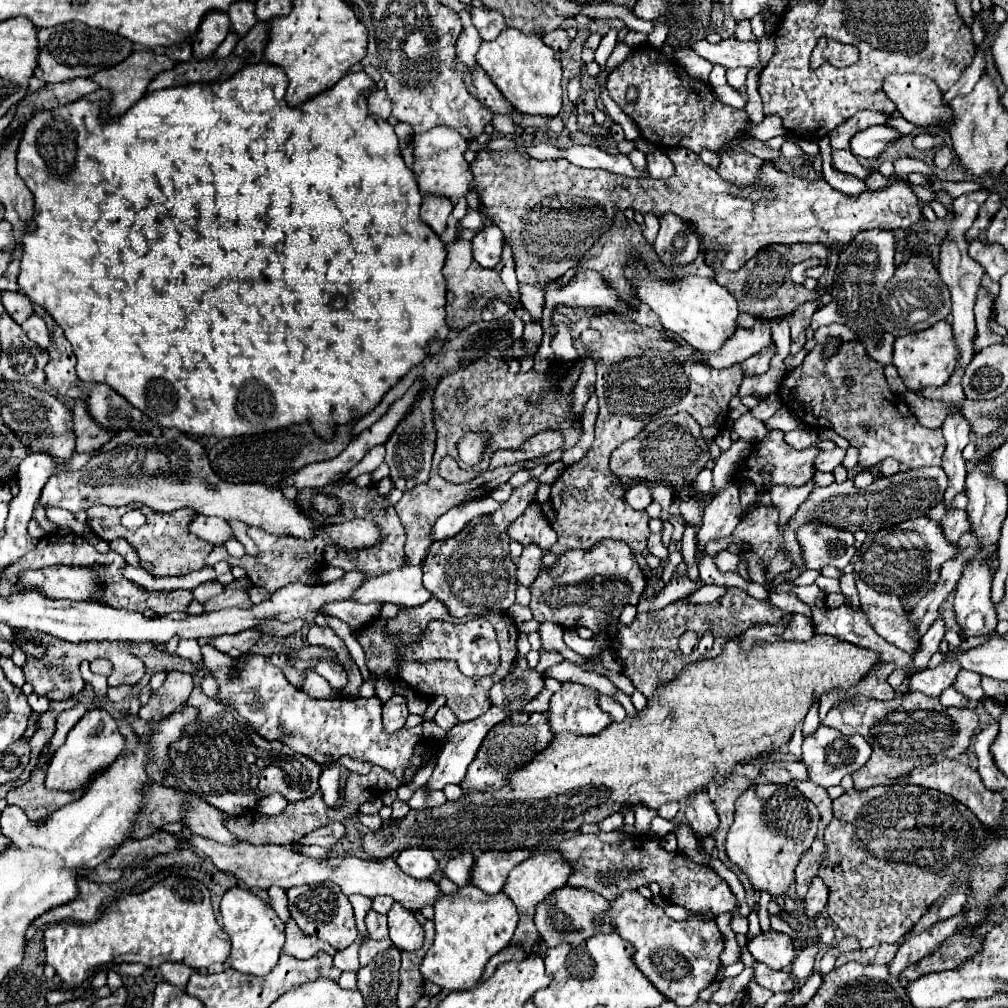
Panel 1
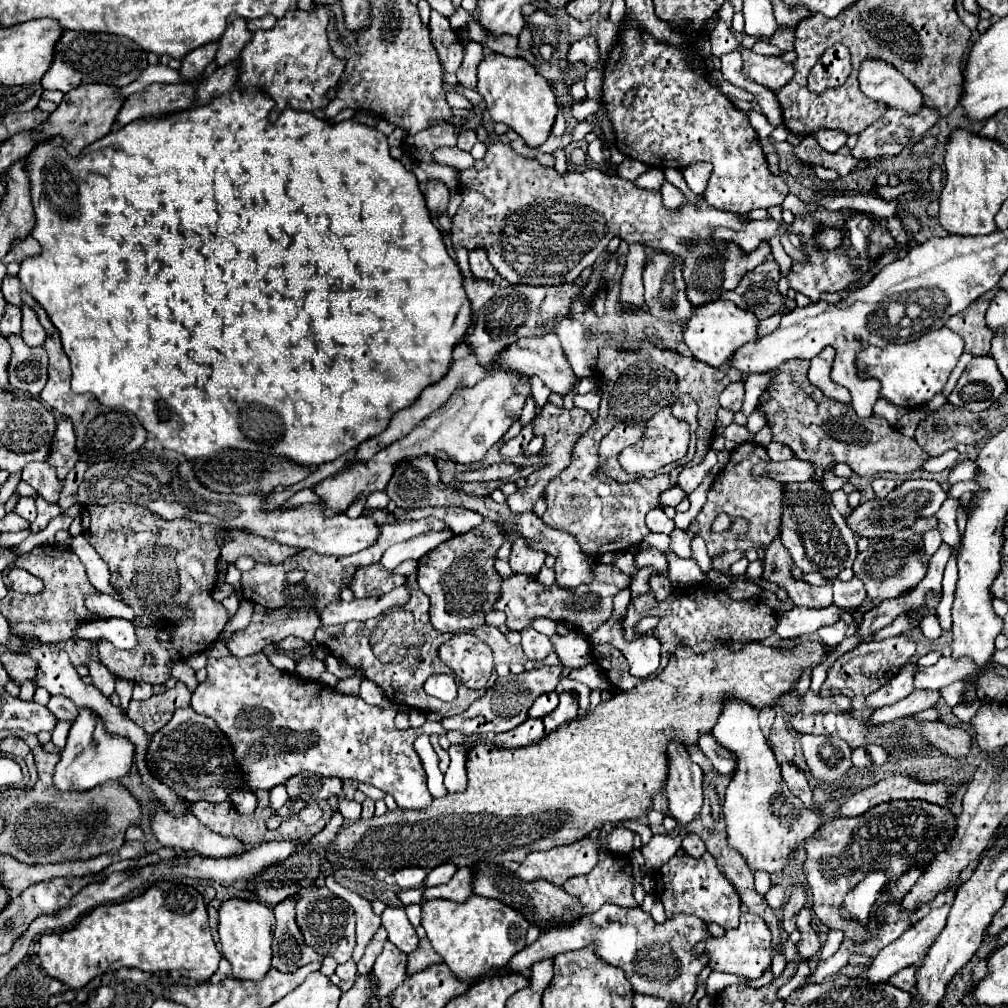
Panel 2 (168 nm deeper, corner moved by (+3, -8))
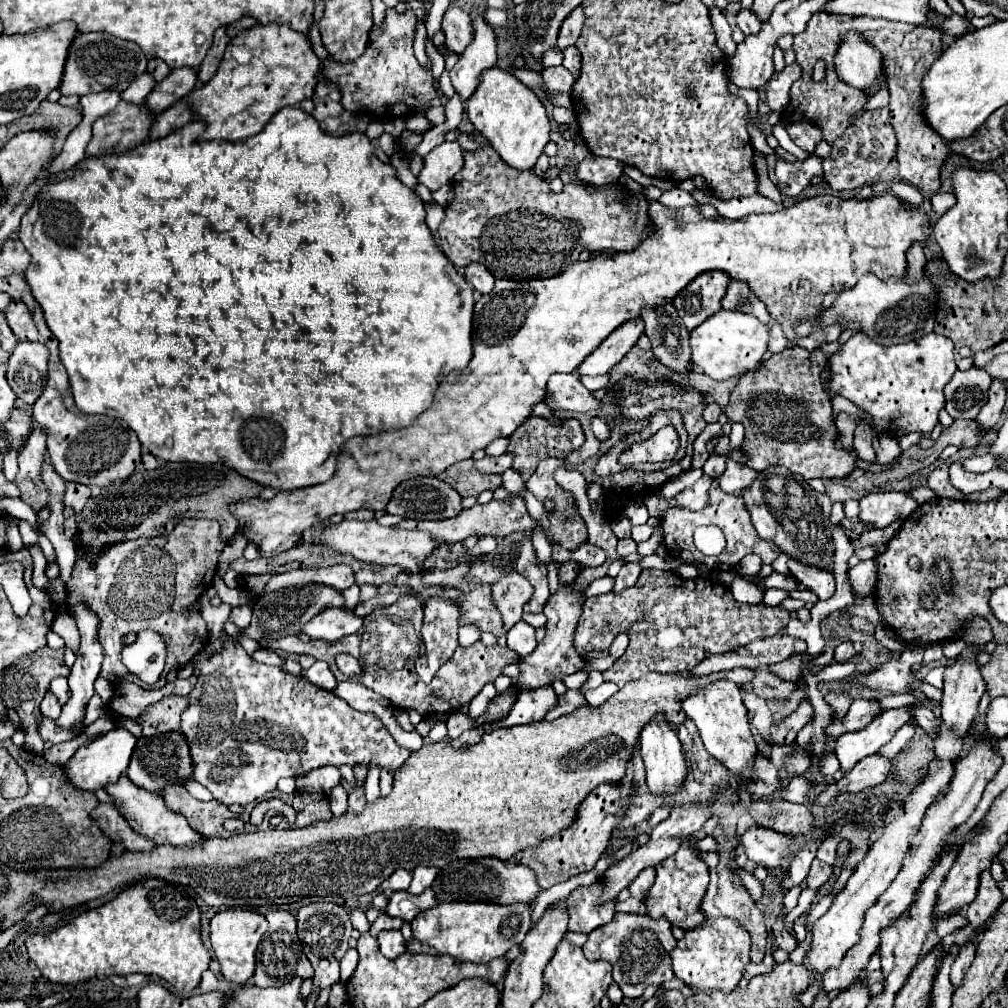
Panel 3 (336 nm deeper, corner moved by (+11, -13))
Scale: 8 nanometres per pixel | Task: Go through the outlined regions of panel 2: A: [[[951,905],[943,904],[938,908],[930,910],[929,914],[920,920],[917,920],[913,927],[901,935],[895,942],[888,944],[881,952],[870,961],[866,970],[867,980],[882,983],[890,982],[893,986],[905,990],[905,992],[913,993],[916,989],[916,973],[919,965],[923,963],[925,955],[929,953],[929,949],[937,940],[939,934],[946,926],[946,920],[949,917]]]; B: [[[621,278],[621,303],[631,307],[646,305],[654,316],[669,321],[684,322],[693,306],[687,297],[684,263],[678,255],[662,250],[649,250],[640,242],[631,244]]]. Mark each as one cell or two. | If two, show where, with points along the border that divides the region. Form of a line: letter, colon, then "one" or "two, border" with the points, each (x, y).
A: two, border (918, 966), (914, 964), (902, 967), (888, 981)
B: two, border (648, 249), (645, 253), (645, 263), (642, 272), (643, 300), (645, 304)

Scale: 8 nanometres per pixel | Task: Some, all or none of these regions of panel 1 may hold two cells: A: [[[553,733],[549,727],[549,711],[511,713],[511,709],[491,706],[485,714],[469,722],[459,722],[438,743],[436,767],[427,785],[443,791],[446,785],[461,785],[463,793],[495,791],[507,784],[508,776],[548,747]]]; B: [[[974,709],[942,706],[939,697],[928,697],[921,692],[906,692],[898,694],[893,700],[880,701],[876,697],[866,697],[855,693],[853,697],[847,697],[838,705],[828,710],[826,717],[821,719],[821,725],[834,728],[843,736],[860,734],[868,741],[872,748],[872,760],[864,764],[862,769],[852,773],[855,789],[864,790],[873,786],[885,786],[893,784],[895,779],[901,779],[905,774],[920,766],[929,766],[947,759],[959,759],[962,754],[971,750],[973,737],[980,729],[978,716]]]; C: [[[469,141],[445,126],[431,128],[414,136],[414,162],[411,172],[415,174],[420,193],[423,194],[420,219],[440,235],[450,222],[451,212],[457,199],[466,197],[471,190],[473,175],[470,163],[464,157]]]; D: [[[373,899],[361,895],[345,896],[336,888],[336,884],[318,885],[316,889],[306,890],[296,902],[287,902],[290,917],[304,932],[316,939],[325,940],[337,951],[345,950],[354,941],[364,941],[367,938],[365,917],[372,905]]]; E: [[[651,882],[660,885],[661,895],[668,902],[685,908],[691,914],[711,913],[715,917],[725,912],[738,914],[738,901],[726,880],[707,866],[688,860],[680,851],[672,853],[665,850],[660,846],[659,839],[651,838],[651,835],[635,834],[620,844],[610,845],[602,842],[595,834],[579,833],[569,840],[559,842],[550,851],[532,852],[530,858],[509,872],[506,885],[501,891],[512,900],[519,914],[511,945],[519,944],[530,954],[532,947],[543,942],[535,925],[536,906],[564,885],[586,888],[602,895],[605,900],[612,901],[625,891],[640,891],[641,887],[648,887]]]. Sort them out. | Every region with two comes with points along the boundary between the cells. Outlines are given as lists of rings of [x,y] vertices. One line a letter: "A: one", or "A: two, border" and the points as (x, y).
A: two, border (511, 714), (496, 723), (485, 734), (473, 760), (467, 767), (461, 784)
B: one
C: two, border (423, 195), (444, 195), (455, 201)
D: two, border (349, 897), (348, 901), (353, 909), (357, 938)
E: two, border (556, 847), (573, 868), (567, 878), (567, 884)

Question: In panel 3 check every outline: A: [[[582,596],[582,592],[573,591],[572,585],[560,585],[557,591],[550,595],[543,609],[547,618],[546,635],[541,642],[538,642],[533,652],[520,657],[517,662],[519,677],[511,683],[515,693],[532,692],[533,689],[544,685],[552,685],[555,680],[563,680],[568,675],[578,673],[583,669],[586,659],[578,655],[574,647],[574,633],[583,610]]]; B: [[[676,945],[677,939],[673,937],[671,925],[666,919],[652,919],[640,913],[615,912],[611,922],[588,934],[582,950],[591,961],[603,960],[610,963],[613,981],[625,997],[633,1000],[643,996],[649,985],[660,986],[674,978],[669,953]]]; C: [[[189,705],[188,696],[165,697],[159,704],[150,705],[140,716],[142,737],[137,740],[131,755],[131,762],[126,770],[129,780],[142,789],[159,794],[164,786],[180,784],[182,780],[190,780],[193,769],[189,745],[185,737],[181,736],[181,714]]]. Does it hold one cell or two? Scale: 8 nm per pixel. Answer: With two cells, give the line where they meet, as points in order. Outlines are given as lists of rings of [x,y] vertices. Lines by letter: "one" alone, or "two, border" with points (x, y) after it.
A: one
B: one
C: two, border (177, 732), (169, 731), (158, 735), (143, 736)

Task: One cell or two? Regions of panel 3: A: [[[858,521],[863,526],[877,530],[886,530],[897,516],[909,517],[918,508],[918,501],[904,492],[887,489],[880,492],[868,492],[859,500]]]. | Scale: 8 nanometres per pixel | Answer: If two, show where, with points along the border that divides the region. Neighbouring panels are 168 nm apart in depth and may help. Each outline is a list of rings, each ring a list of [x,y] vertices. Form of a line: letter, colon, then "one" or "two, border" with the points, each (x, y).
A: one

